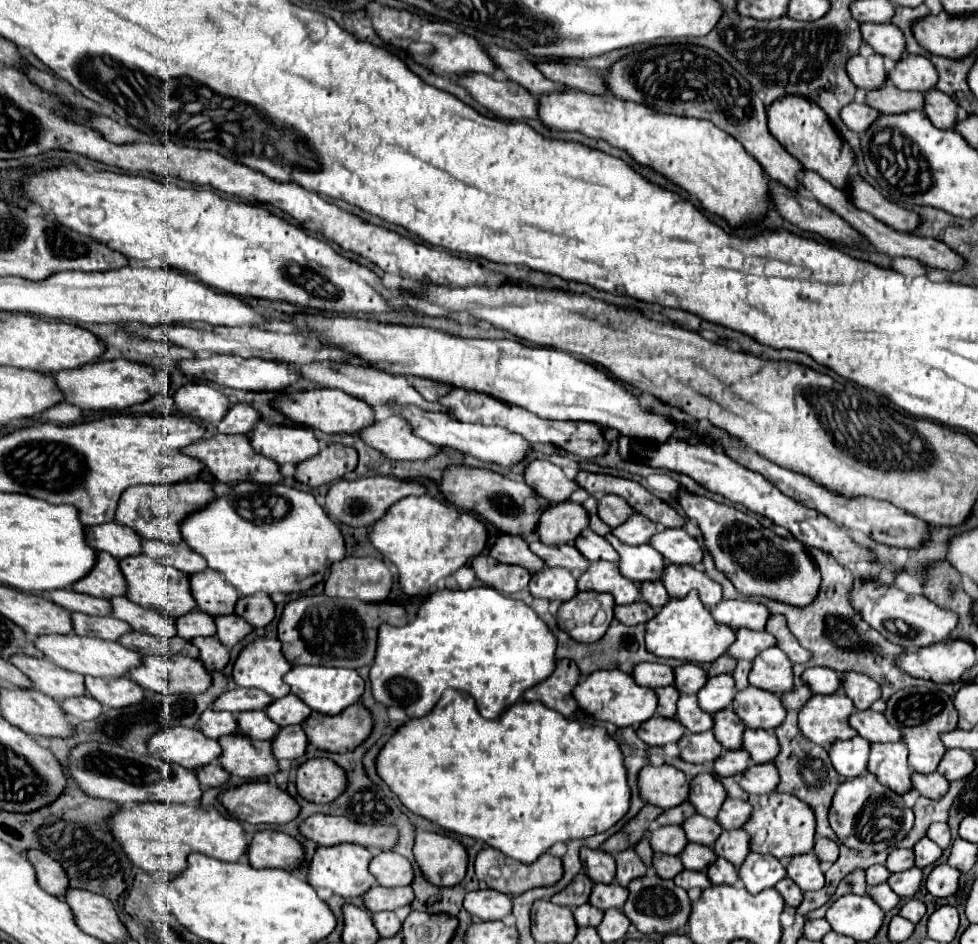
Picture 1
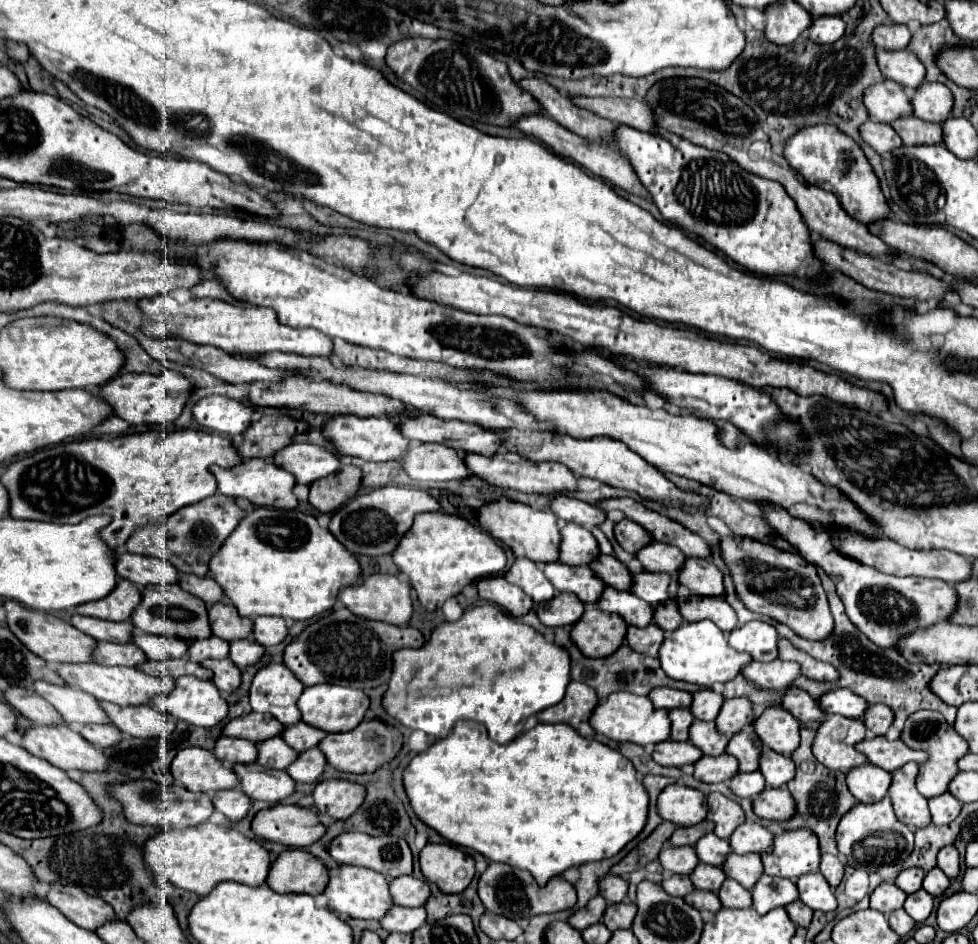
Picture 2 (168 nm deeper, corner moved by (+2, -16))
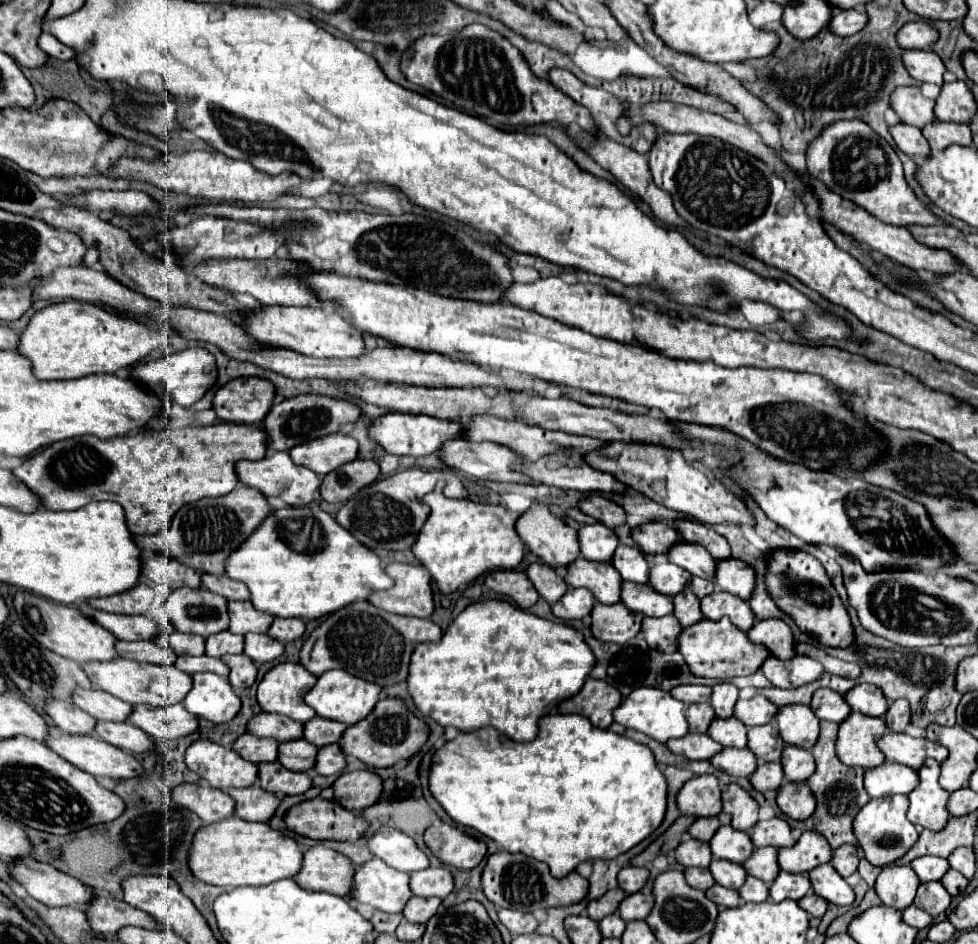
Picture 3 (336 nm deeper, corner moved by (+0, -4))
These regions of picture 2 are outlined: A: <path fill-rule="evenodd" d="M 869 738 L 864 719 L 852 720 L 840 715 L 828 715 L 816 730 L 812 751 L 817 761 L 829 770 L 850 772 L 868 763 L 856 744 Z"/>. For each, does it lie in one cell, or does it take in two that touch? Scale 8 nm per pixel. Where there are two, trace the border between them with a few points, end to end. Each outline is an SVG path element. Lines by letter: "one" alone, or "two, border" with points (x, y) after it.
A: one

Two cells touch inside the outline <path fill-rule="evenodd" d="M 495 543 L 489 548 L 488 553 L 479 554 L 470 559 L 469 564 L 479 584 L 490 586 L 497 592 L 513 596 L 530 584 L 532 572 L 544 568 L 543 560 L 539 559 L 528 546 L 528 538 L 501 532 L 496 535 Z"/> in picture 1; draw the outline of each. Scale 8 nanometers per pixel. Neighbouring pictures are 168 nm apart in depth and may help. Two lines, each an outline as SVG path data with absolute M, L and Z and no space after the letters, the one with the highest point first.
M501 532L496 535L495 543L489 548L488 555L495 561L515 564L527 568L529 573L544 568L543 560L539 559L528 546L528 538Z
M488 553L473 557L469 564L479 584L490 586L504 595L513 596L530 584L532 573L527 568L495 561Z

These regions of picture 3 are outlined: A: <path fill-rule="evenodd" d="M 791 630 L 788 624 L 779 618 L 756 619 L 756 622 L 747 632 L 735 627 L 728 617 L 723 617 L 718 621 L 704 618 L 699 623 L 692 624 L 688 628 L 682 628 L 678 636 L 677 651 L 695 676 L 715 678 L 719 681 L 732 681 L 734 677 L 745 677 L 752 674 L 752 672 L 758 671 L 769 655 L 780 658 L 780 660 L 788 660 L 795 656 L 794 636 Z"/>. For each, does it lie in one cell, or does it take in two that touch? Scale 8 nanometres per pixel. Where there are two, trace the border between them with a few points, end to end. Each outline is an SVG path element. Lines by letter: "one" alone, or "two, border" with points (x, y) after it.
A: two, border (746, 632), (746, 636), (749, 639), (760, 643), (770, 654)

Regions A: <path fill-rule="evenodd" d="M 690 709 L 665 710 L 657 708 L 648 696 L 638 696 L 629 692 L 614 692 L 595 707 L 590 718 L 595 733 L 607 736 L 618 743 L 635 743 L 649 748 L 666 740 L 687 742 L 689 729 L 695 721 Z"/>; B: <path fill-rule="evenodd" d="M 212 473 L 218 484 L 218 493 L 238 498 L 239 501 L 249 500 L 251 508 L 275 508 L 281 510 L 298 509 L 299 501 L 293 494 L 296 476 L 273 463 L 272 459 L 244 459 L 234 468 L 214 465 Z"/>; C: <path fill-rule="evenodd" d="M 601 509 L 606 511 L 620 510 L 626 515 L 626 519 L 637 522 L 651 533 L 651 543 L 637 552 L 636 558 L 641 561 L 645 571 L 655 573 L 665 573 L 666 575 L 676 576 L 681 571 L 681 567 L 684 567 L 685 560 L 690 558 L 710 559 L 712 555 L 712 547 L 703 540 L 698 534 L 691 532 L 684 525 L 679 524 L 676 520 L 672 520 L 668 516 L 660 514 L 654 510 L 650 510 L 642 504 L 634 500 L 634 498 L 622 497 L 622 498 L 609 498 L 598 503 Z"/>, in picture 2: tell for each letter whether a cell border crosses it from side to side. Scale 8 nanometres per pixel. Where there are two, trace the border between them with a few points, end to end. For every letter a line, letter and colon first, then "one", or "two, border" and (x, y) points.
A: two, border (669, 711), (668, 717), (671, 721), (670, 738)
B: one
C: two, border (653, 540), (676, 545), (687, 557)

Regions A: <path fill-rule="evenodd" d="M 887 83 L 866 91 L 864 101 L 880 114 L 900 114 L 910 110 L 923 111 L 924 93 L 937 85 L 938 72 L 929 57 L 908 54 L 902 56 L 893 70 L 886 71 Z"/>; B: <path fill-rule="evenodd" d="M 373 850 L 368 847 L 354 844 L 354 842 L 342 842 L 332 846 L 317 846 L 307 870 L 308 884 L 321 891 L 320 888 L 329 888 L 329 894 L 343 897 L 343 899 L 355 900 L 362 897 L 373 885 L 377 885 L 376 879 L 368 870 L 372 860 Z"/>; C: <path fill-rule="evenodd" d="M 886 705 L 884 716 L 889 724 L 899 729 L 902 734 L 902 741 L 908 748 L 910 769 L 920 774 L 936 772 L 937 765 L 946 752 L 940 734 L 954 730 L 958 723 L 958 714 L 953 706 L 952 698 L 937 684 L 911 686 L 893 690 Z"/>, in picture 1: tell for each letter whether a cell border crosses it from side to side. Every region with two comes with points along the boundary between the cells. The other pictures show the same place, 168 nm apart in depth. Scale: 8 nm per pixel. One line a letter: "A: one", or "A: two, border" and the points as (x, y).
A: two, border (887, 82), (901, 89), (918, 90), (923, 93)
B: one
C: one

